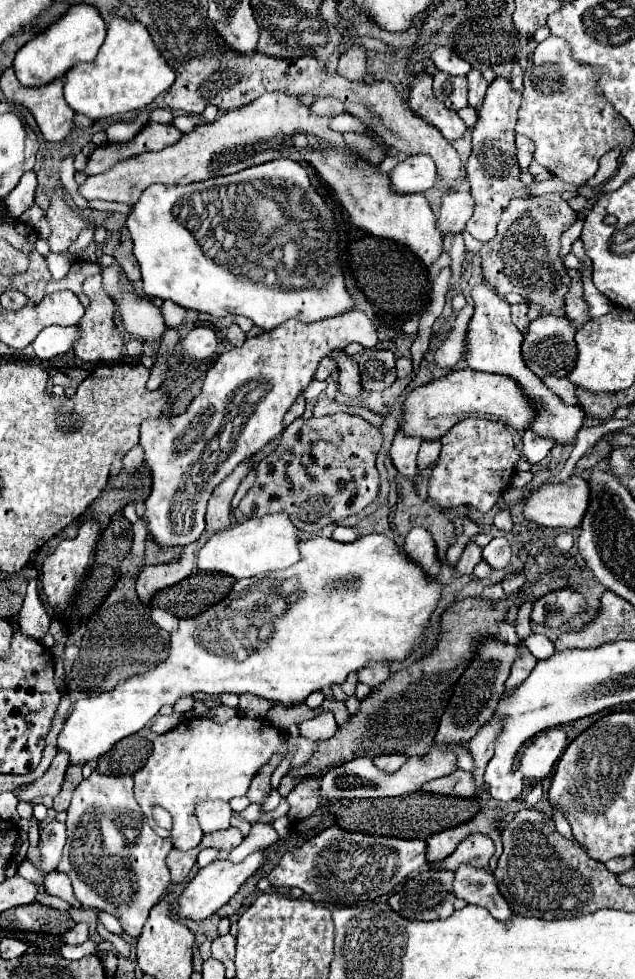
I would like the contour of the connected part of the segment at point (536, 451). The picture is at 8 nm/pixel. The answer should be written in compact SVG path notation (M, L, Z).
M524 431L524 437L522 437L522 441L524 441L524 455L526 455L526 459L530 461L530 463L540 463L548 453L550 453L550 449L554 447L554 443L552 441L546 441L544 437L540 437L540 435L536 435L534 431Z

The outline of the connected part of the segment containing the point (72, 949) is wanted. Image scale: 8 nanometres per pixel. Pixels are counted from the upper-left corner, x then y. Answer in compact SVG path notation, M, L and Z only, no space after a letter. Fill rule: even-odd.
M86 941L86 943L82 943L82 945L64 945L62 947L62 957L66 957L66 959L82 959L84 955L90 955L90 953L98 953L98 947L96 947L96 943L94 941Z

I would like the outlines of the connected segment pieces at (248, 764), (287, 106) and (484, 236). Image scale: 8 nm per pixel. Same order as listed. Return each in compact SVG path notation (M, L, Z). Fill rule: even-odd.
M194 717L154 739L152 755L148 757L146 765L134 773L134 797L146 813L156 835L168 837L176 849L188 851L202 839L195 815L196 802L206 799L230 801L238 795L246 795L250 781L260 771L260 767L268 763L276 751L286 755L292 747L296 747L292 767L298 767L310 759L316 741L300 737L296 743L292 743L290 737L284 733L280 735L276 727L260 719L234 717L228 723L218 725L210 719ZM154 803L162 805L172 815L172 829L162 829L156 825L150 811Z
M264 93L262 97L254 99L250 105L244 105L240 109L228 111L226 115L218 117L214 123L204 123L198 125L194 131L184 133L180 137L178 143L164 147L162 151L152 151L152 153L142 153L142 155L134 155L130 159L122 159L122 163L116 163L114 167L106 169L104 173L98 175L90 175L80 187L78 193L92 201L92 199L102 199L102 201L120 201L126 205L134 205L142 191L154 183L194 183L194 181L204 181L210 177L218 177L218 175L232 175L238 173L242 169L260 165L260 163L268 163L280 157L288 157L294 159L296 163L310 163L320 177L330 185L330 189L334 191L336 199L340 201L340 205L344 207L344 211L350 217L350 225L364 229L368 233L372 233L378 239L388 239L394 241L402 247L406 247L412 253L422 253L422 263L426 267L430 267L442 253L442 235L436 231L436 215L432 213L428 201L424 199L424 195L398 195L390 189L390 181L388 175L380 175L378 169L372 169L366 161L356 159L352 151L346 149L346 143L342 139L340 133L332 131L328 127L328 119L320 119L310 115L308 107L302 105L298 101L298 97L290 97L286 93ZM308 137L314 137L316 143L312 145Z
M496 77L494 83L490 83L488 87L482 107L478 109L478 123L474 125L472 133L474 147L466 163L470 193L474 199L474 215L466 223L466 231L478 241L490 241L496 235L498 217L508 207L508 201L512 197L530 197L524 189L524 183L518 181L520 169L516 163L516 147L514 147L514 125L518 107L520 107L520 93L512 89L508 79Z

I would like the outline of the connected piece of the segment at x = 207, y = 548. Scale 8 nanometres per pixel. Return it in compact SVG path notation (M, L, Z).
M286 513L252 517L228 527L226 531L216 531L198 551L198 569L226 573L234 579L256 577L268 571L286 569L300 559L298 539L298 529L292 525Z

